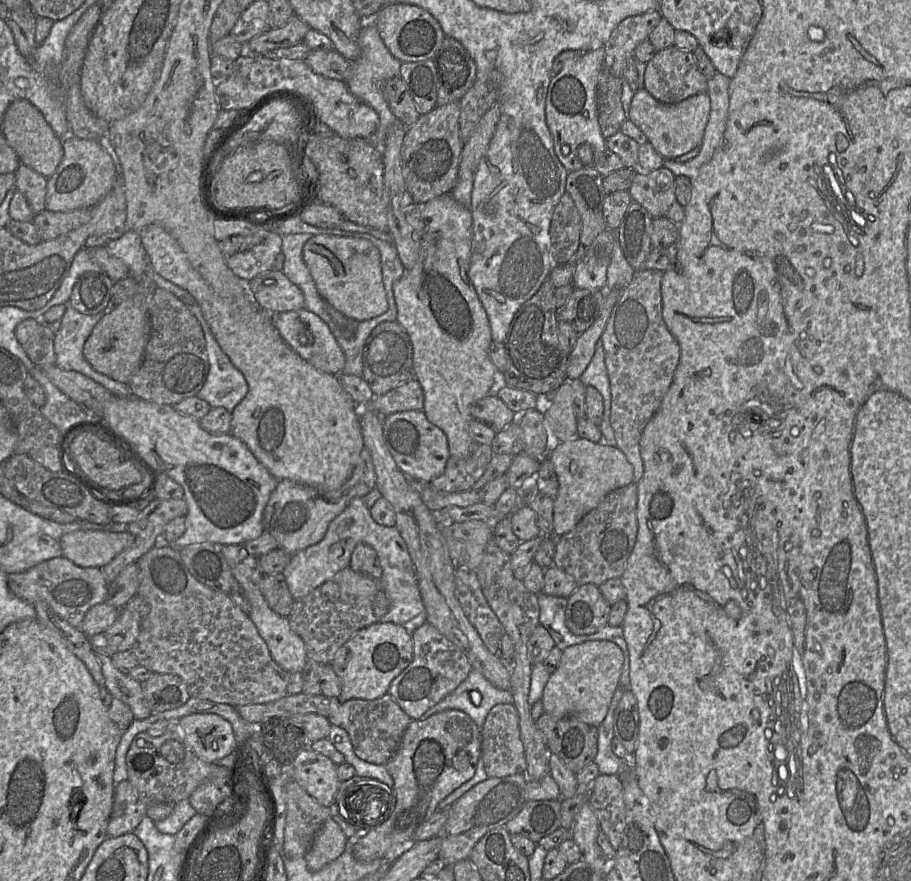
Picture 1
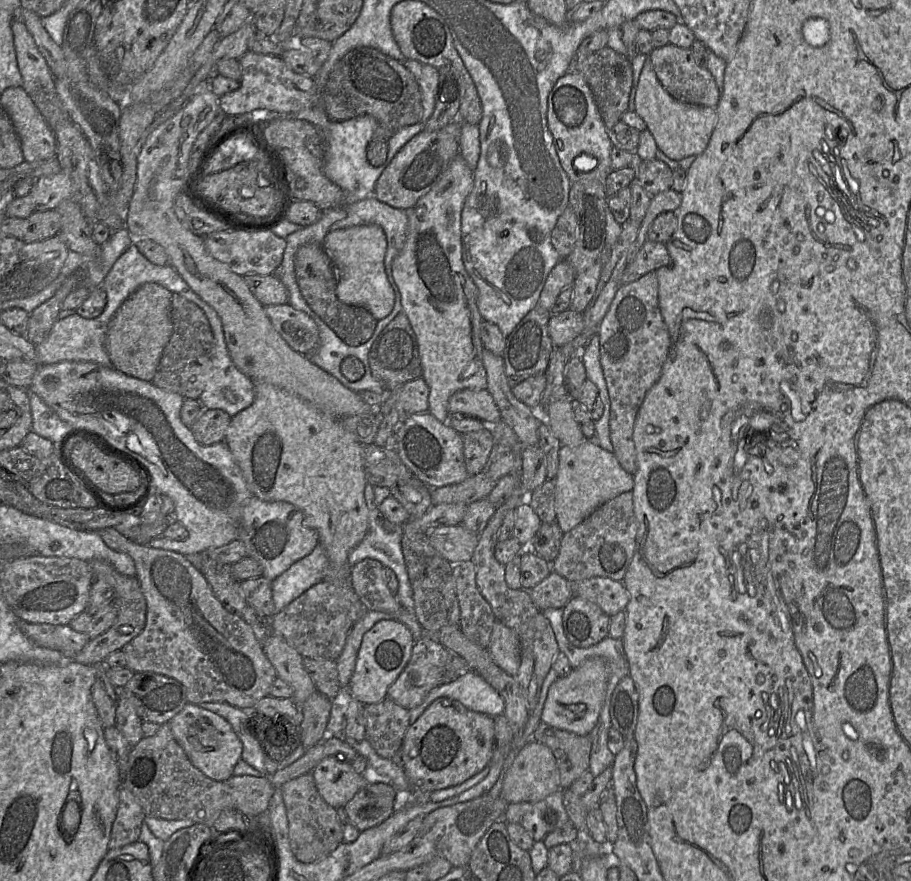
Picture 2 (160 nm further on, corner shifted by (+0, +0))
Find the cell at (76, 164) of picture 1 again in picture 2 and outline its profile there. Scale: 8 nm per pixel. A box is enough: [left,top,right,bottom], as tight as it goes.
[30,170,74,211]

